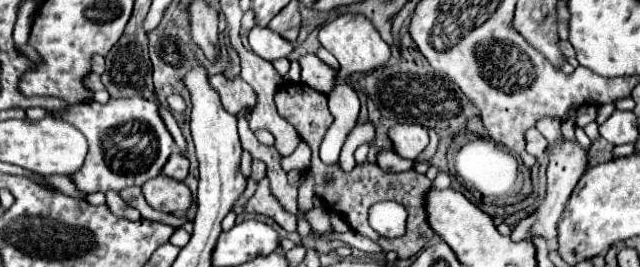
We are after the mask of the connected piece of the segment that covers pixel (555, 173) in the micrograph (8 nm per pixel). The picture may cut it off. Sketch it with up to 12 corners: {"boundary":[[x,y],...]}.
{"boundary":[[548,145],[548,189],[514,241],[554,239],[564,207],[586,171],[586,151]]}

